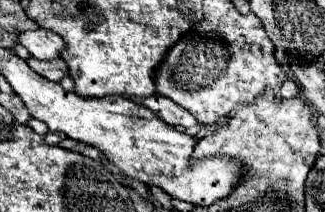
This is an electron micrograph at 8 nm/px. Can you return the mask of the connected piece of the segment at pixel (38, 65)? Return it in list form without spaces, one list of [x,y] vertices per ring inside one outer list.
[[[29,58],[27,64],[41,76],[45,76],[47,80],[55,80],[59,82],[63,76],[67,76],[67,64],[61,60],[61,58],[55,58],[55,60],[35,60],[35,58]]]

